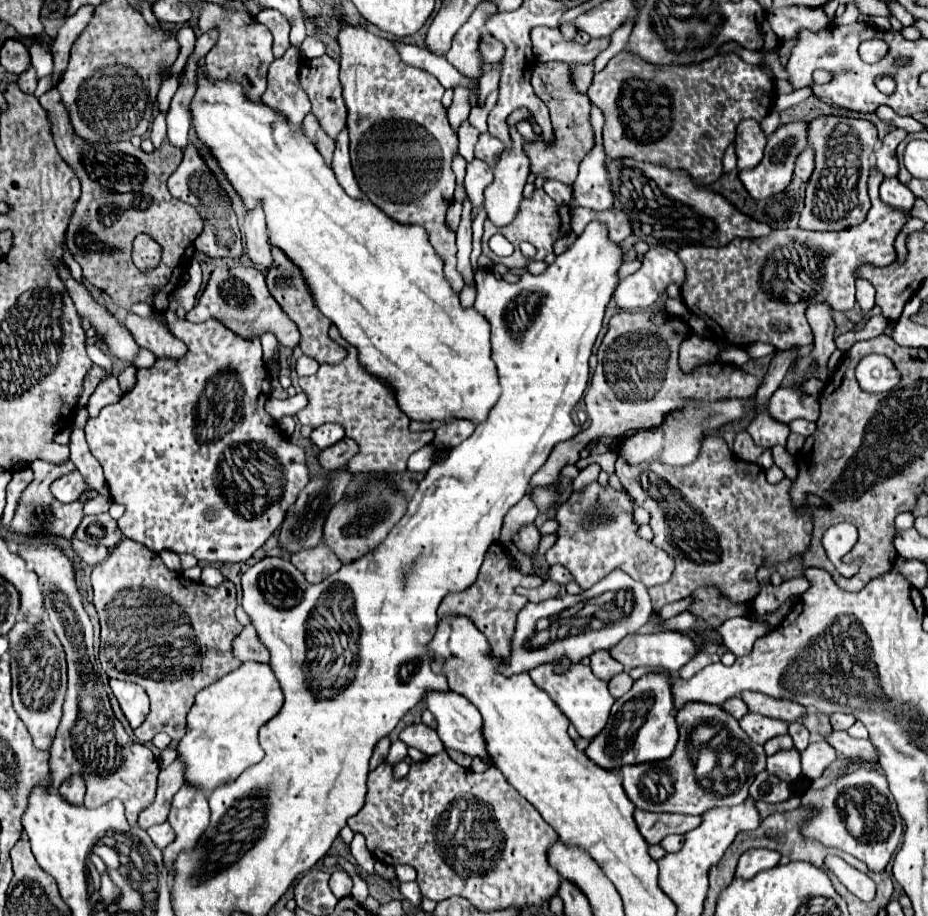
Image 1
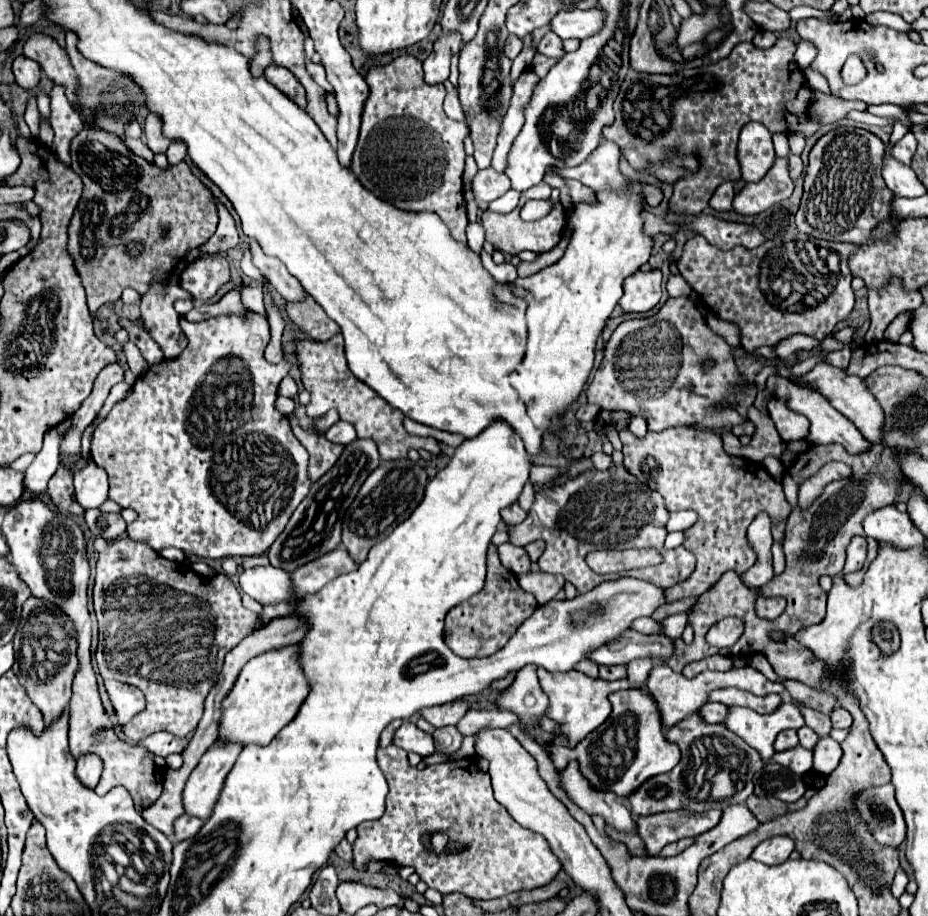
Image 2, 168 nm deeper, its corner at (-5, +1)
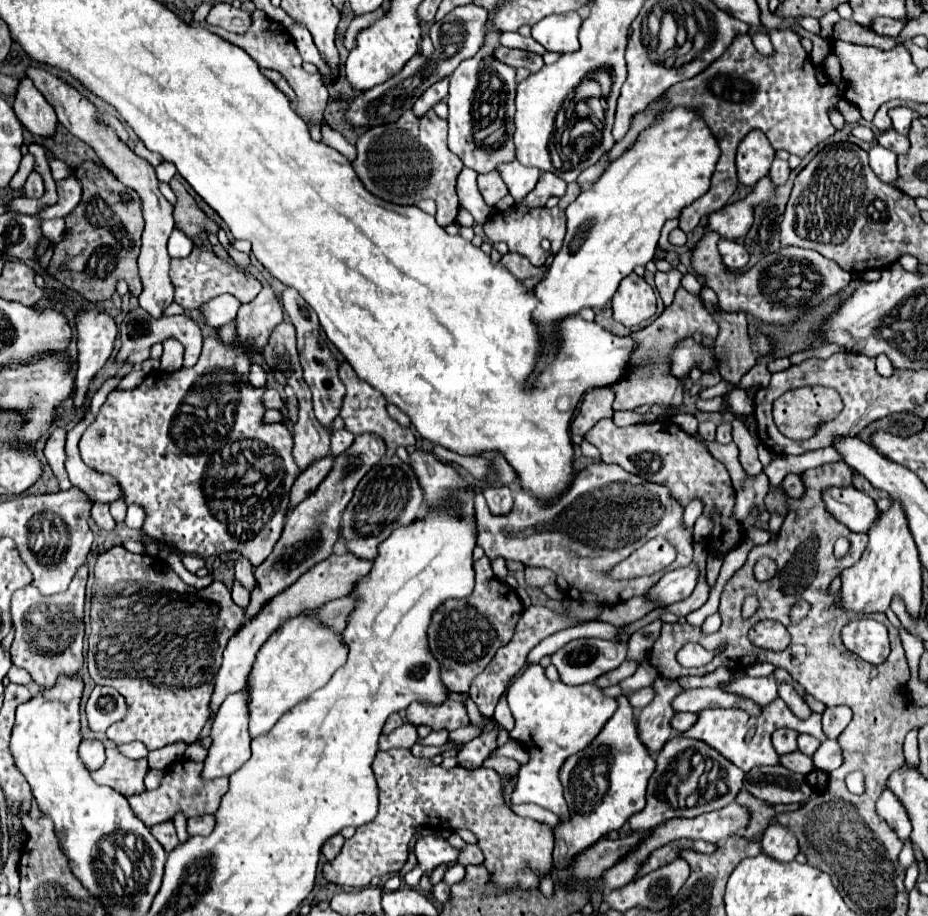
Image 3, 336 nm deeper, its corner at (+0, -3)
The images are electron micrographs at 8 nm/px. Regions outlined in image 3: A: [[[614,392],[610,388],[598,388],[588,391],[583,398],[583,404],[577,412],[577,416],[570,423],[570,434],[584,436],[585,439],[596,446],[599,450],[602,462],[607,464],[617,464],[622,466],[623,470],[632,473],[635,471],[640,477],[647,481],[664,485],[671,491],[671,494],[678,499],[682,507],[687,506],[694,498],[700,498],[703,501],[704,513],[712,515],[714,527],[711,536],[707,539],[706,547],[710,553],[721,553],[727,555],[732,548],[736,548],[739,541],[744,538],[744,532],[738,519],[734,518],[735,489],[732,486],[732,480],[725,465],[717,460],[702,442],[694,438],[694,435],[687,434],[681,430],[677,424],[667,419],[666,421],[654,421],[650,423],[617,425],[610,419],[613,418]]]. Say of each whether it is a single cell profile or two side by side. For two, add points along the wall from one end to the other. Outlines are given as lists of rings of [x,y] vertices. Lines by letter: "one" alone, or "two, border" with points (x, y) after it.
A: two, border (609, 420), (601, 419), (585, 436)

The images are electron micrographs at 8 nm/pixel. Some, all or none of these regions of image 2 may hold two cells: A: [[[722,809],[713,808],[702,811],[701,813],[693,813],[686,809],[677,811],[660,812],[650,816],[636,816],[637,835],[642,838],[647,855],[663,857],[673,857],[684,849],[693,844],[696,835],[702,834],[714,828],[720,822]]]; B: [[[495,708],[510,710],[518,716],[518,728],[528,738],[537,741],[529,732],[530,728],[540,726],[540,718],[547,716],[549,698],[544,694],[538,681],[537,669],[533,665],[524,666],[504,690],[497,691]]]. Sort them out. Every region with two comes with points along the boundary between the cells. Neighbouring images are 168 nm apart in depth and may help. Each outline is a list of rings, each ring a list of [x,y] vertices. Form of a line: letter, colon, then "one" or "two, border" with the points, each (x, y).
A: two, border (693, 838), (687, 836), (670, 841), (659, 854)
B: one

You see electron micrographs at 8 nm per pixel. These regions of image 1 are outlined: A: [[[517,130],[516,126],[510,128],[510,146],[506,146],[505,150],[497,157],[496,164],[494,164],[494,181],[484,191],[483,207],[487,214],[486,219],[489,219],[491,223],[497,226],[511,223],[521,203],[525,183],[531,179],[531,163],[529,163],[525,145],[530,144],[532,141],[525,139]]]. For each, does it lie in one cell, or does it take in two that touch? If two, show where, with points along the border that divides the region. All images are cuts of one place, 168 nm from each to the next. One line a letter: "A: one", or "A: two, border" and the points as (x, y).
A: one

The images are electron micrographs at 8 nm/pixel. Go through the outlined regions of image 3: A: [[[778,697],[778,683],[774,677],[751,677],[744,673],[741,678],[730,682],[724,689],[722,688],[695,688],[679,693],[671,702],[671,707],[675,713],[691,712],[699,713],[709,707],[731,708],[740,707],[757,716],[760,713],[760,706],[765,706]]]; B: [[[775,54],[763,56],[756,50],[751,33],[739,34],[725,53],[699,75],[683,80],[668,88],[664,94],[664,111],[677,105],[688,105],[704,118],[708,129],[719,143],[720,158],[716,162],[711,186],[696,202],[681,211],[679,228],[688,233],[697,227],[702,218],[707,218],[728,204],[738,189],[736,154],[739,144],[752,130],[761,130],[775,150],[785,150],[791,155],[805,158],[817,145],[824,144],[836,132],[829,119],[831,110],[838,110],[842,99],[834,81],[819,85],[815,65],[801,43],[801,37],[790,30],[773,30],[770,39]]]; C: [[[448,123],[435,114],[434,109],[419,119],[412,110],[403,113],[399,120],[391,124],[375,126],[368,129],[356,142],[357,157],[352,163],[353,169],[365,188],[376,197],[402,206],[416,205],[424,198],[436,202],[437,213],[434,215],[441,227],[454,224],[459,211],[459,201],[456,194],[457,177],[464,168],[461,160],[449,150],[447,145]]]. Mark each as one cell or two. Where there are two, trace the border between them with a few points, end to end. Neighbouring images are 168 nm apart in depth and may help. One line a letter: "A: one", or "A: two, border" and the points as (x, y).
A: two, border (724, 688), (726, 691), (737, 693), (760, 705)
B: one
C: one

